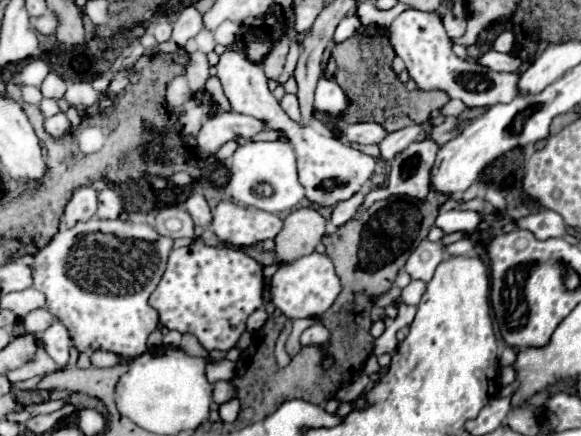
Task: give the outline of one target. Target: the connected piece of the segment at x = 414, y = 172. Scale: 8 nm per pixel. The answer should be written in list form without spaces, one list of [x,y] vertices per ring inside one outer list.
[[[416,140],[406,150],[396,154],[388,182],[370,194],[370,202],[388,198],[390,194],[404,194],[410,198],[424,200],[430,192],[430,168],[436,158],[438,144],[432,140]]]

